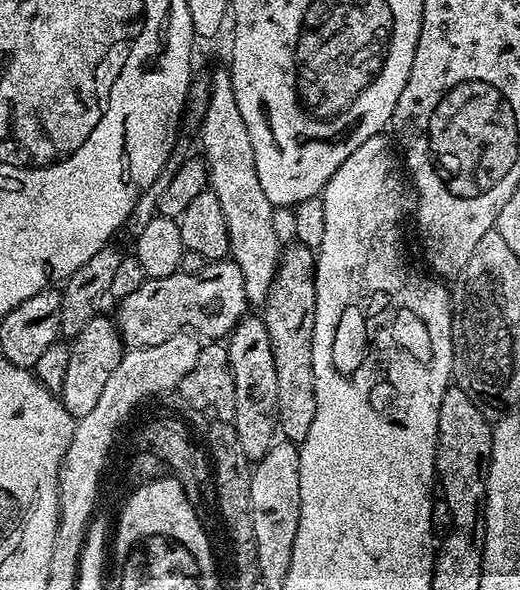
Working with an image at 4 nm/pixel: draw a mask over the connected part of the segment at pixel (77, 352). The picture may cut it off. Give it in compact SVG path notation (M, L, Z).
M106 315L94 317L85 323L83 330L70 342L71 354L67 357L67 366L63 369L63 405L71 412L72 417L78 419L89 415L97 399L101 399L101 391L105 382L113 371L117 371L117 363L121 363L125 346L119 337L119 327L114 320Z

